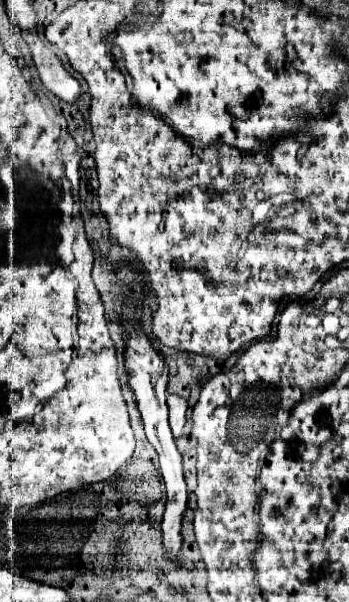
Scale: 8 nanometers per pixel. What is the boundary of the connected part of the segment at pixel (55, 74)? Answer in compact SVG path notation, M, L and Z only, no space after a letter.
M58 59L58 66L52 64L50 66L37 66L39 77L43 86L53 92L57 98L61 98L63 102L77 102L79 94L81 94L81 84L79 80L75 80L69 70L65 70L61 60Z

